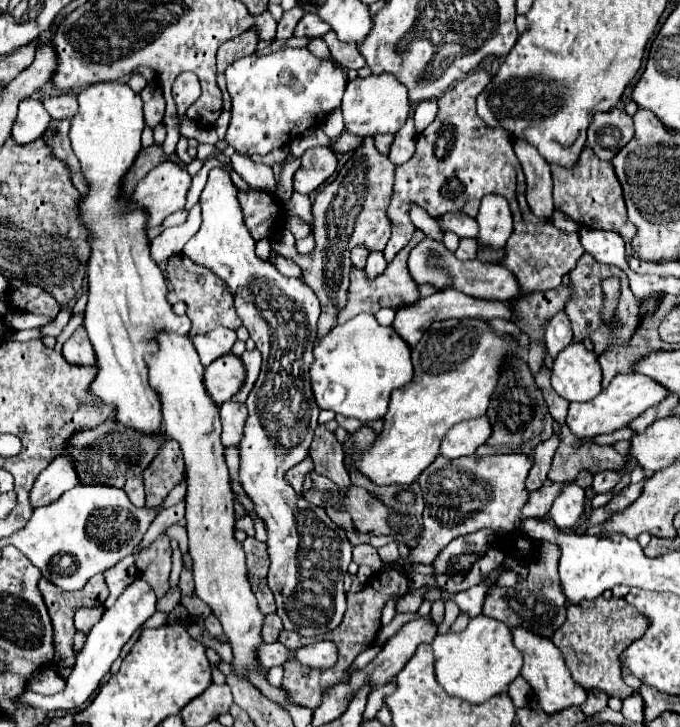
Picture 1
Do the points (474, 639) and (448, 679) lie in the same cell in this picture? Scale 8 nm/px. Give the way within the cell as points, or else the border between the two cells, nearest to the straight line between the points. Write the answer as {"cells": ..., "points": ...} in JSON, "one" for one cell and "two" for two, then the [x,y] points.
{"cells":"one","points":[[462,659]]}

